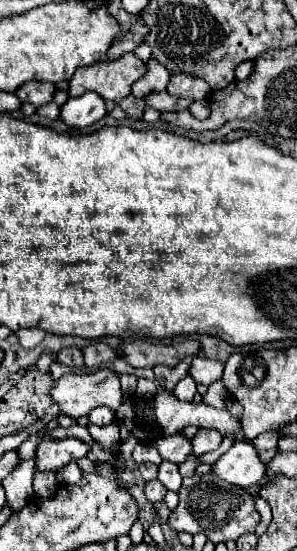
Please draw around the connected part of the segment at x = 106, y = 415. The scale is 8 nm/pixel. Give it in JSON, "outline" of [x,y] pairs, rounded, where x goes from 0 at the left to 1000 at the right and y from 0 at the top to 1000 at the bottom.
{"outline":[[[323,739],[296,760],[316,768],[316,771],[364,771],[364,768],[384,768],[384,746],[364,742],[364,739]]]}

